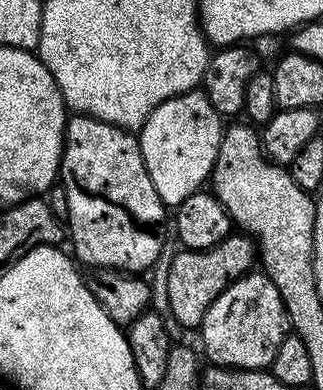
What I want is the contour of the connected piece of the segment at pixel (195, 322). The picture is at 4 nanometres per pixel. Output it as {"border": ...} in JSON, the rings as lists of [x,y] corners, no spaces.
{"border":[[[230,232],[222,242],[206,250],[181,248],[178,251],[165,274],[165,302],[169,305],[168,317],[174,323],[193,328],[200,327],[203,316],[207,316],[207,308],[219,300],[221,293],[232,282],[250,273],[259,262],[256,242],[240,232]]]}

